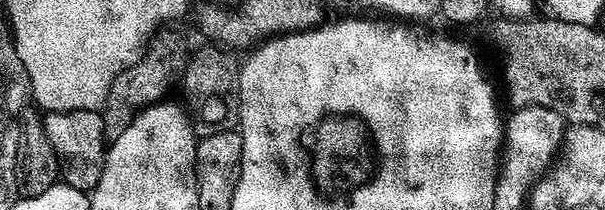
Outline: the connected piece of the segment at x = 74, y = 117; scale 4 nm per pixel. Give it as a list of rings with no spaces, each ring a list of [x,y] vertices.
[[[98,110],[46,112],[40,121],[58,159],[61,179],[76,190],[87,194],[93,192],[100,182],[100,174],[108,151],[103,113]]]

